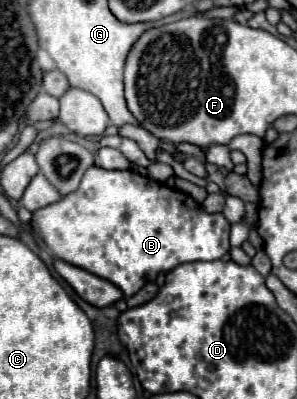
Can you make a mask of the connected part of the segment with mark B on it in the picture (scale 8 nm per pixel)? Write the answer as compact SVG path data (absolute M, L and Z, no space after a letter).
M91 166L77 192L67 194L57 204L49 204L37 212L29 222L33 232L53 250L59 260L79 266L99 278L115 284L125 298L137 294L147 282L155 280L159 272L169 272L183 262L219 260L229 252L229 222L223 214L209 214L189 194L171 186L159 184L149 176L133 170L105 170Z

